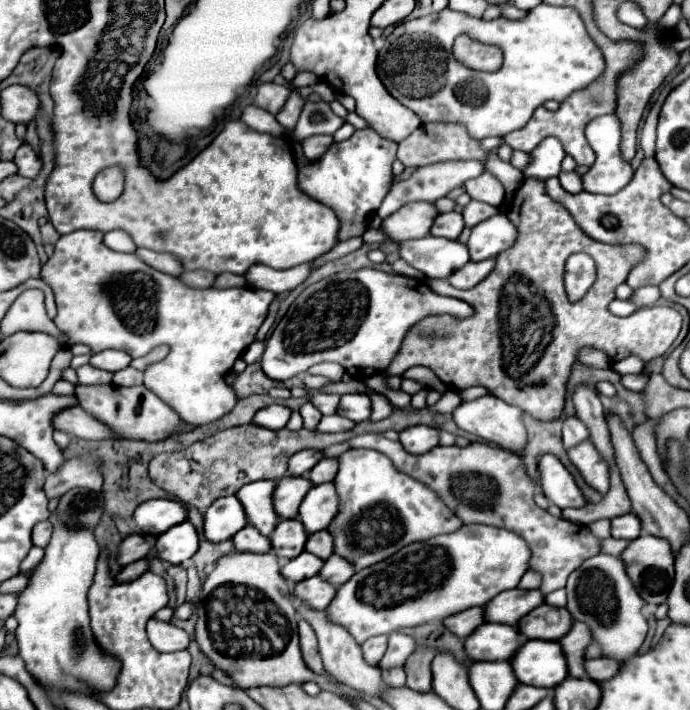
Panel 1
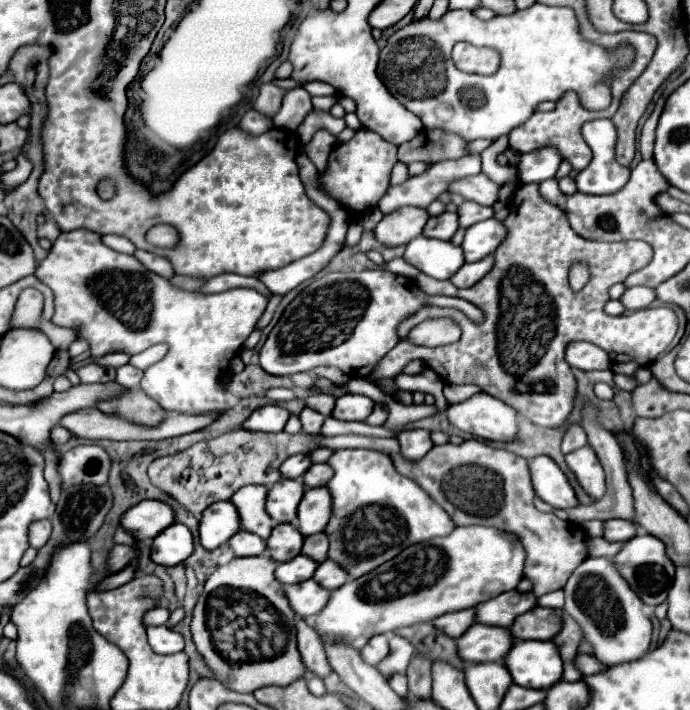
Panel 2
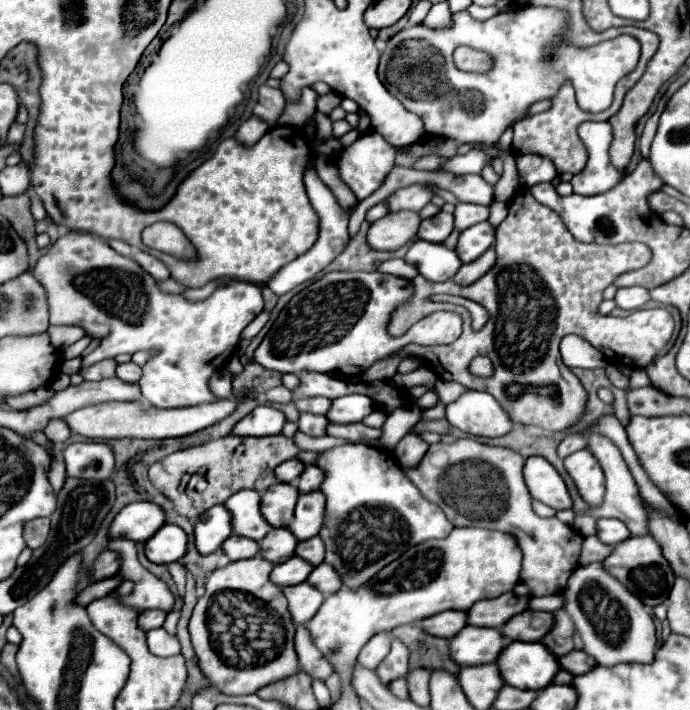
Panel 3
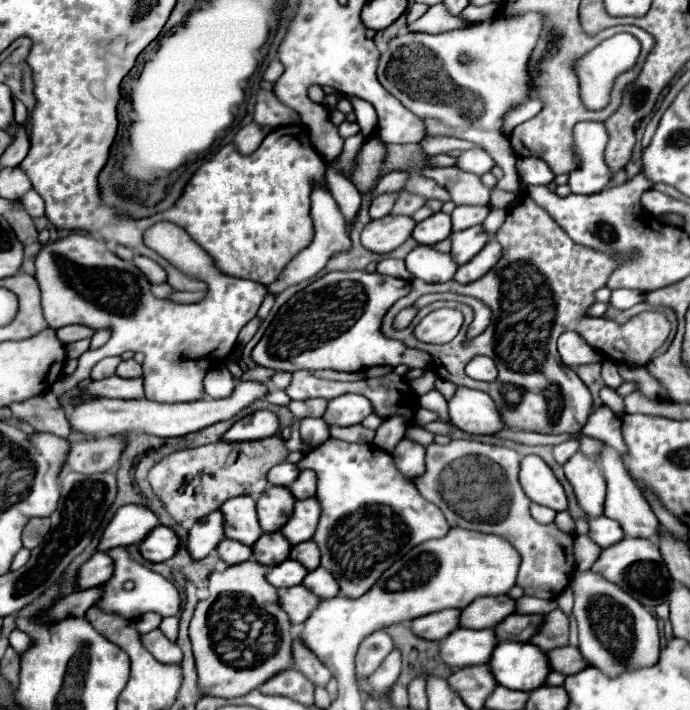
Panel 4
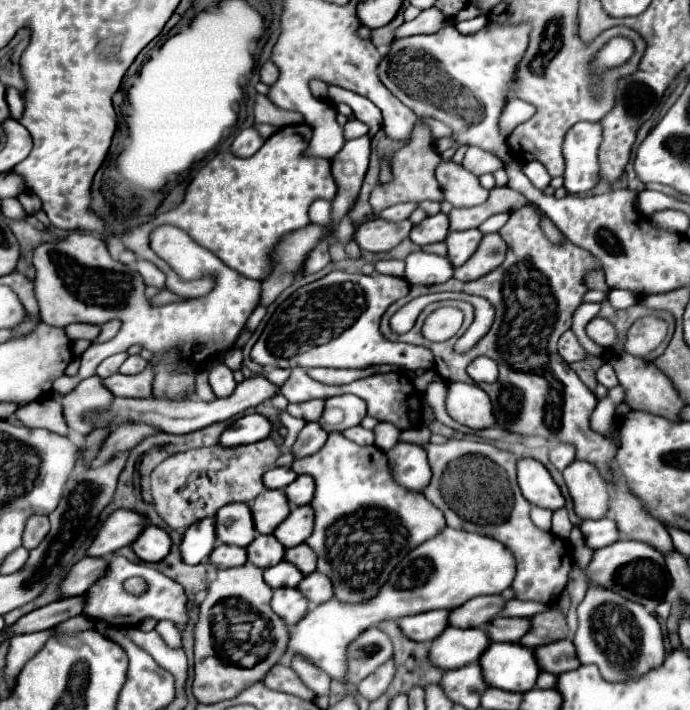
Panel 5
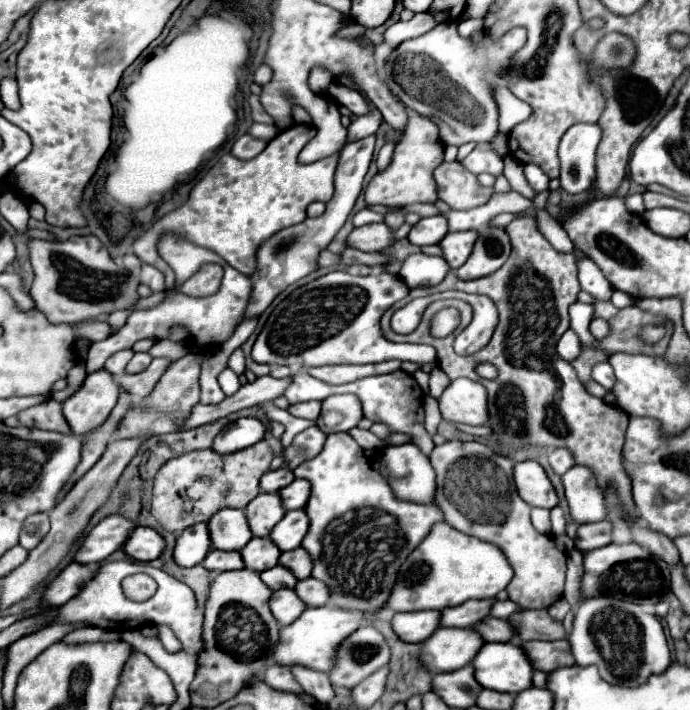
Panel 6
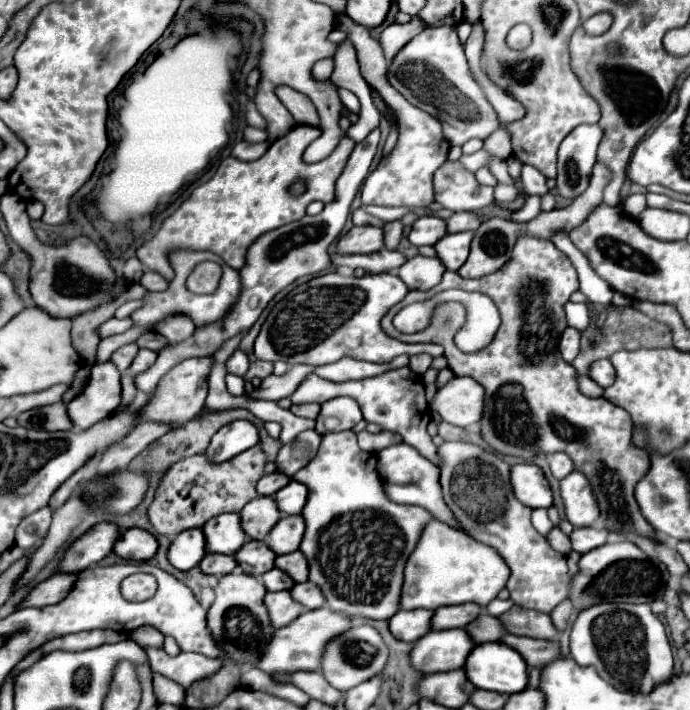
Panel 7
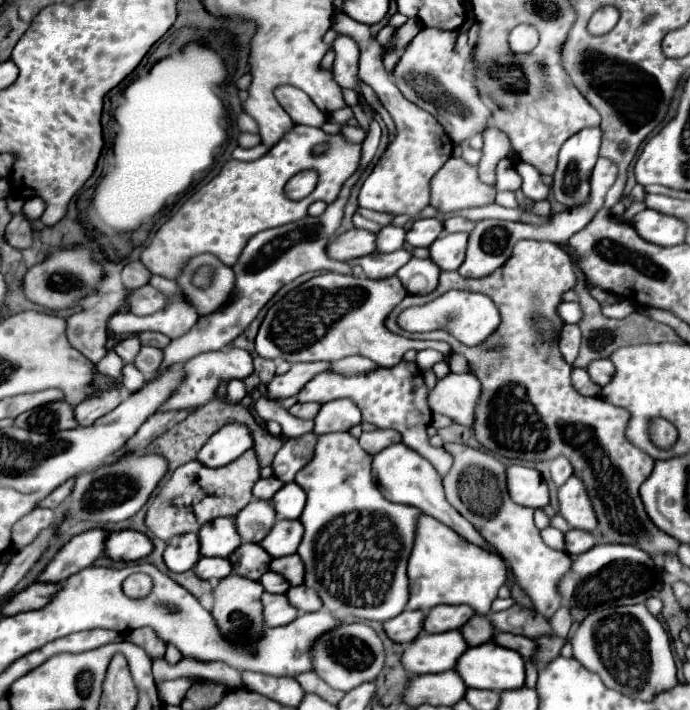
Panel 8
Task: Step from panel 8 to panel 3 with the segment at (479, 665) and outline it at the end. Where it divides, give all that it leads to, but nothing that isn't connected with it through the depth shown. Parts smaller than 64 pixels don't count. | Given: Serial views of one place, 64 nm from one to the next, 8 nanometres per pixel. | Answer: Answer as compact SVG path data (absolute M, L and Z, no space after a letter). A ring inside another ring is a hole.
M510 642L496 660L506 684L522 690L546 688L558 672L558 658L542 642Z

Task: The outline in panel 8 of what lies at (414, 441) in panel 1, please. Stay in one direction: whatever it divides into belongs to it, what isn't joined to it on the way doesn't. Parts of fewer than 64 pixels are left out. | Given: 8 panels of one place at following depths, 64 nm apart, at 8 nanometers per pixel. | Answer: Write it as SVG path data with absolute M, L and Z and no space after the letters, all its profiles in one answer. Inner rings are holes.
M392 444L388 446L386 450L378 452L372 460L372 476L374 476L374 482L378 484L378 490L382 492L382 496L386 496L386 500L390 502L400 502L400 504L408 504L408 506L416 506L420 508L424 514L430 514L434 516L436 520L440 520L442 524L450 526L454 532L458 532L462 538L466 538L468 542L484 548L484 550L490 550L494 554L496 548L490 548L486 544L486 540L482 540L482 536L478 536L478 530L464 518L460 516L444 498L444 488L442 488L442 480L438 476L438 472L434 470L434 466L422 458L416 450L408 448L406 444Z

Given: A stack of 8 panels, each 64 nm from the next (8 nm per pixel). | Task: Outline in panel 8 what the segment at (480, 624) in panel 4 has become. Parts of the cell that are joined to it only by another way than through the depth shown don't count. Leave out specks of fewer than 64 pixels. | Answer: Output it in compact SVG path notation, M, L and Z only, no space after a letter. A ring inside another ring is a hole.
M434 606L424 620L424 630L430 634L436 632L448 632L462 628L466 620L474 616L474 610L470 606Z

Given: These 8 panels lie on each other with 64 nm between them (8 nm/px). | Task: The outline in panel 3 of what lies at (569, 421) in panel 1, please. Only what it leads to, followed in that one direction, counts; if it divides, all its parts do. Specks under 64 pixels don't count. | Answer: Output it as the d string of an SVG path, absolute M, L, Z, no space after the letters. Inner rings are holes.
M572 432L572 434L568 434L562 442L560 442L560 446L558 446L558 456L564 460L566 456L570 456L572 452L576 452L576 450L582 450L582 448L586 448L588 444L586 444L586 436L582 436L582 434L578 434L578 432Z

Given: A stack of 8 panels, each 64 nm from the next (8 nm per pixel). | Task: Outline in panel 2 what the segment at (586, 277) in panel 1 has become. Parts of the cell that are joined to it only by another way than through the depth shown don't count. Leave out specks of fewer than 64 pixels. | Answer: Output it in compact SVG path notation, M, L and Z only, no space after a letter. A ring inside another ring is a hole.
M574 264L572 270L570 270L570 286L572 290L580 290L586 282L588 282L590 274L588 274L588 268L586 264Z

